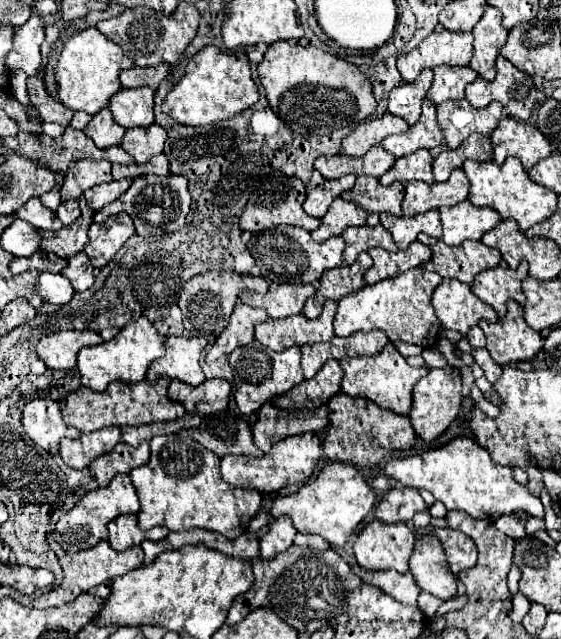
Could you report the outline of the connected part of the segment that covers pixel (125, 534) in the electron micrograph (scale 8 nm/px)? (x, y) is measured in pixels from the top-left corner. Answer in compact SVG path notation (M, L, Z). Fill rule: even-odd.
M124 514L124 516L114 518L108 524L108 530L110 530L108 542L114 550L126 550L130 546L138 546L142 540L164 540L170 532L162 526L156 526L156 528L146 530L146 532L140 530L136 514Z

